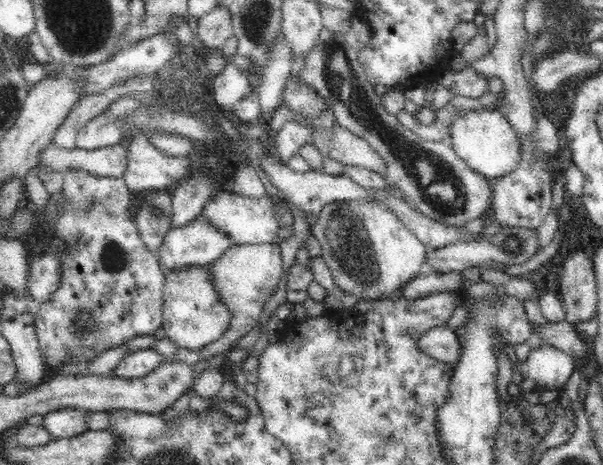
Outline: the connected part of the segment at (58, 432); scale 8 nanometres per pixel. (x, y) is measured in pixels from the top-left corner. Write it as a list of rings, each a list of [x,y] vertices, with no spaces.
[[[66,408],[44,415],[43,427],[51,432],[51,439],[61,439],[87,432],[88,411],[81,408]]]

